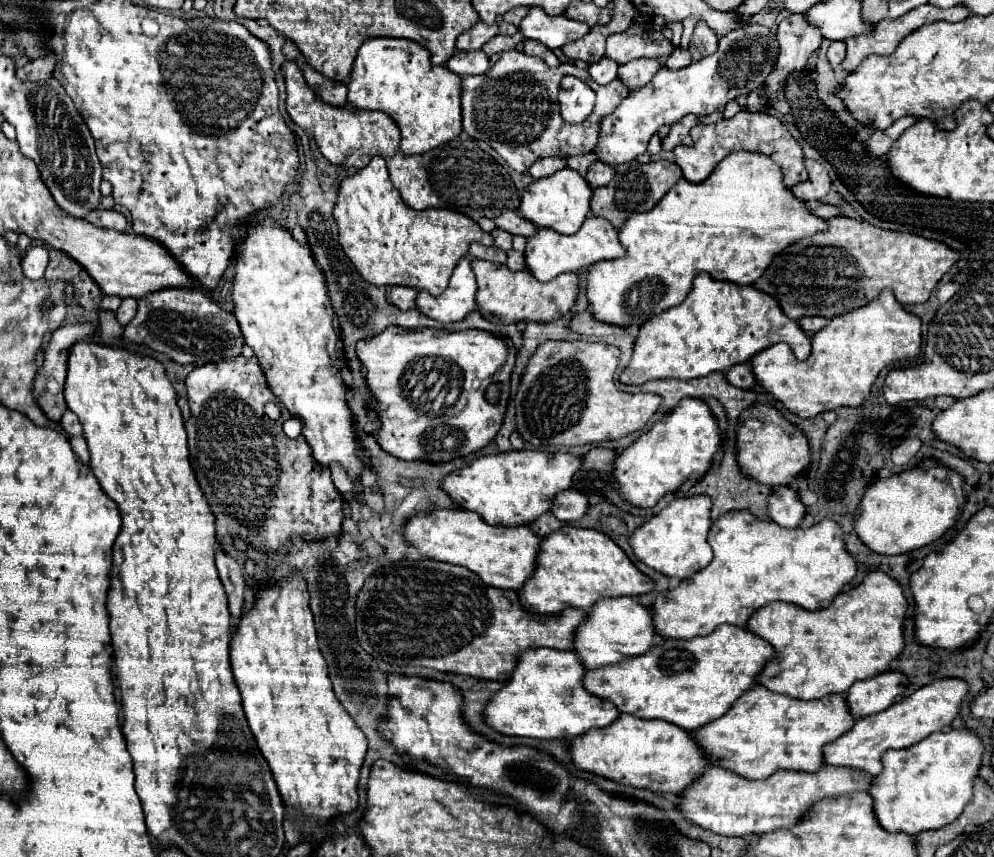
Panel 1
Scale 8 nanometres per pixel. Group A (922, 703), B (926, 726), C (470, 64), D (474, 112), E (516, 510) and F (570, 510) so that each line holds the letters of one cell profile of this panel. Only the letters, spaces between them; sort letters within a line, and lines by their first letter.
A B
C
D
E
F

